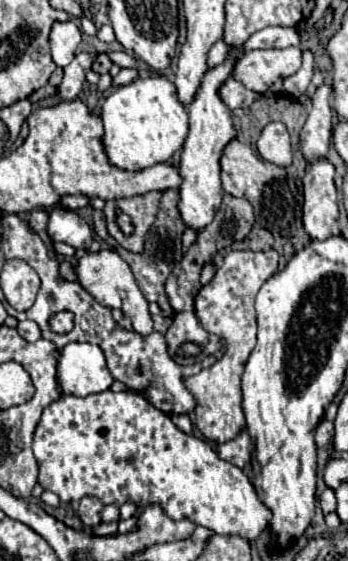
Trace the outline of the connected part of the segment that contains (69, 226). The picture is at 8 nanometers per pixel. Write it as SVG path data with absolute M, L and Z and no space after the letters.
M57 207L49 211L47 233L53 241L63 241L75 249L79 249L79 231L77 231L77 213Z

